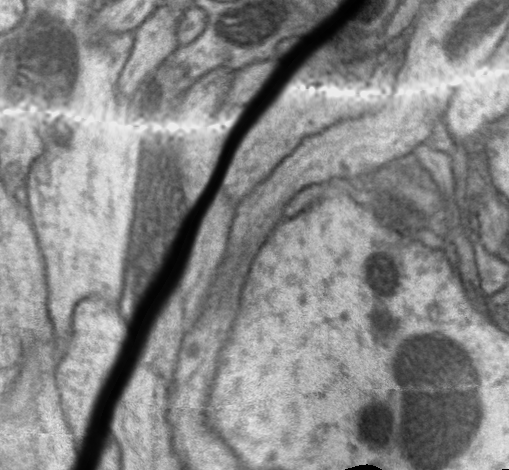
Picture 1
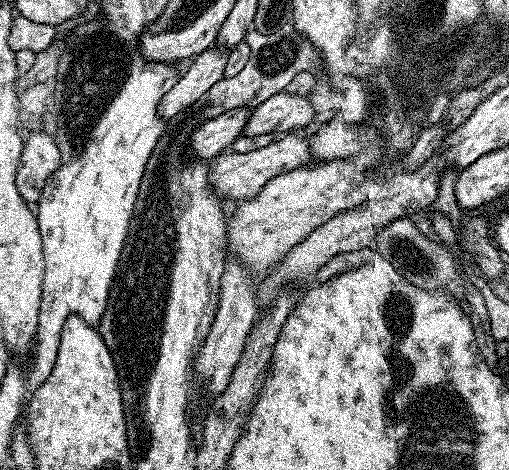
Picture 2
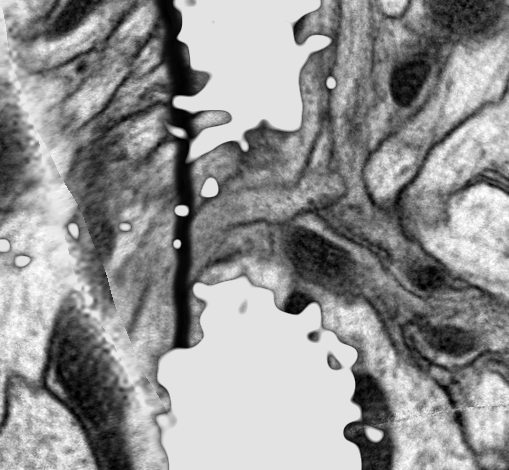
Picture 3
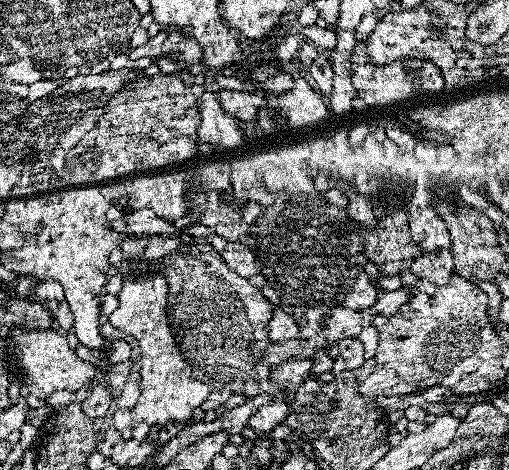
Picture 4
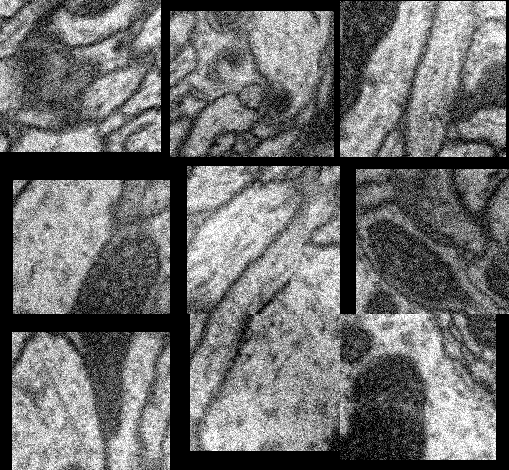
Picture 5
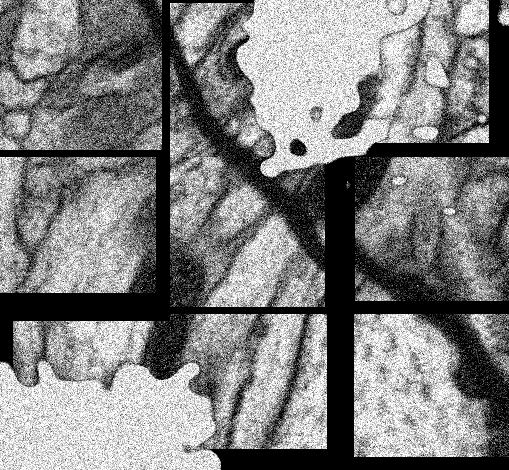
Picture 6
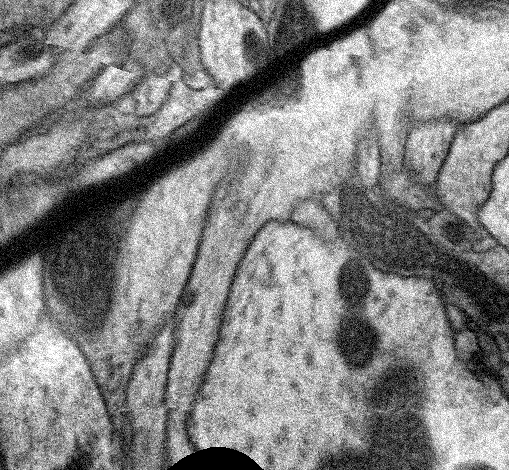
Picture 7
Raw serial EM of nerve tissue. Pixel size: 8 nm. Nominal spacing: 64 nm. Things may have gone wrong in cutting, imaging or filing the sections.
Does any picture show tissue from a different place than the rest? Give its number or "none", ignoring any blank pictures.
4

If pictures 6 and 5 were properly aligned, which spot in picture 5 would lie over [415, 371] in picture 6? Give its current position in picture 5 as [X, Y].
[331, 318]

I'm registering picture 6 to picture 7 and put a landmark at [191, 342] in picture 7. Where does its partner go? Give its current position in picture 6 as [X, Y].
[263, 377]

